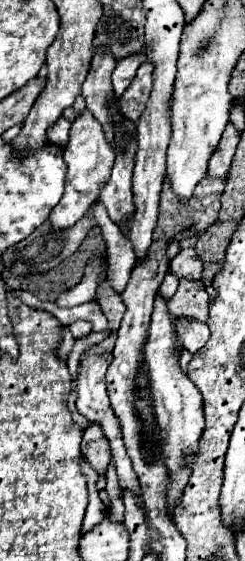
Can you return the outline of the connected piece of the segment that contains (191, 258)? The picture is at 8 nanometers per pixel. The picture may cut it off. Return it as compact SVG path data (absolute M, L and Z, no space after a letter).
M183 249L173 261L171 261L171 273L179 279L189 281L201 281L203 261L197 257L195 249Z

